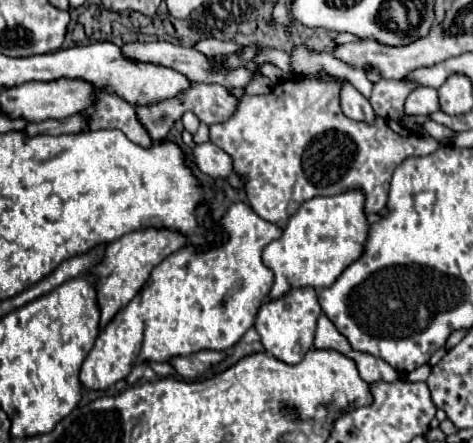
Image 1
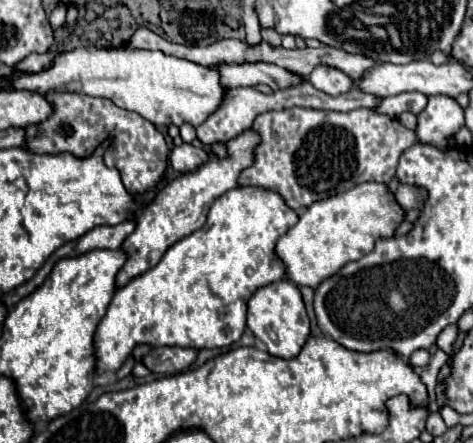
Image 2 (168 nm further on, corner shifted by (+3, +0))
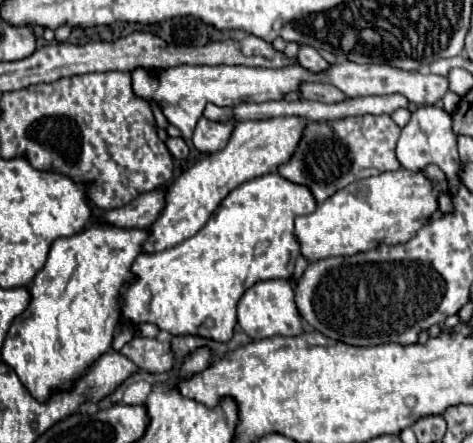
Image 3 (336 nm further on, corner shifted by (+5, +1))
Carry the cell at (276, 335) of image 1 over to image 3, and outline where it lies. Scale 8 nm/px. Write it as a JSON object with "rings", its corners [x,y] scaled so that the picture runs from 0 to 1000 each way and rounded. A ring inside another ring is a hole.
{"rings":[[[554,632],[516,659],[503,682],[503,731],[533,763],[575,758],[630,758],[638,754],[638,718],[622,686],[622,655],[609,632]]]}

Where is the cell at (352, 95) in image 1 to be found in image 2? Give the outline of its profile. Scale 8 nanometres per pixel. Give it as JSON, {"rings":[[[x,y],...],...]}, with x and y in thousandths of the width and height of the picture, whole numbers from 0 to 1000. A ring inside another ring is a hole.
{"rings":[[[672,147],[655,165],[651,178],[668,201],[677,201],[693,214],[723,214],[723,210],[736,210],[744,201],[744,178],[706,151]]]}

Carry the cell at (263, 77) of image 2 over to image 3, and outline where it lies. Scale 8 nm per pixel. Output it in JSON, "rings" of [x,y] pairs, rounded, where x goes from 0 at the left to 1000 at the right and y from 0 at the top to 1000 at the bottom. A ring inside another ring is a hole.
{"rings":[[[643,190],[634,199],[634,212],[647,226],[672,226],[672,230],[685,230],[685,235],[706,235],[706,230],[732,226],[732,217],[698,190]]]}

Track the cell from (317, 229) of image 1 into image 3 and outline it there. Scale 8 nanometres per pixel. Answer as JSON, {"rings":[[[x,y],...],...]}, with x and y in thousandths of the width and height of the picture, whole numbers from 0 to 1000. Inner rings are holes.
{"rings":[[[858,379],[744,411],[740,420],[732,420],[732,429],[715,429],[715,438],[698,442],[681,460],[672,460],[668,479],[626,492],[626,533],[638,555],[638,578],[647,578],[651,591],[668,591],[668,587],[681,587],[693,578],[744,578],[757,569],[786,564],[803,551],[837,555],[837,551],[863,546],[867,537],[875,537],[875,528],[892,510],[901,510],[909,501],[909,488],[926,474],[930,438],[943,438],[943,433],[930,433],[922,424],[922,415],[909,411],[896,388],[867,388]]]}

